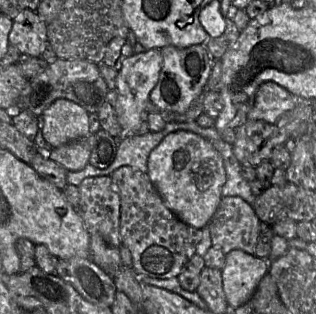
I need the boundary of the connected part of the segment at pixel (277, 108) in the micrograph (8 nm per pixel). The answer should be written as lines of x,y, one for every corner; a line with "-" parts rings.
265,82
255,94
254,105
247,115
247,121
265,121
275,124
286,112
295,108
298,98
273,82

